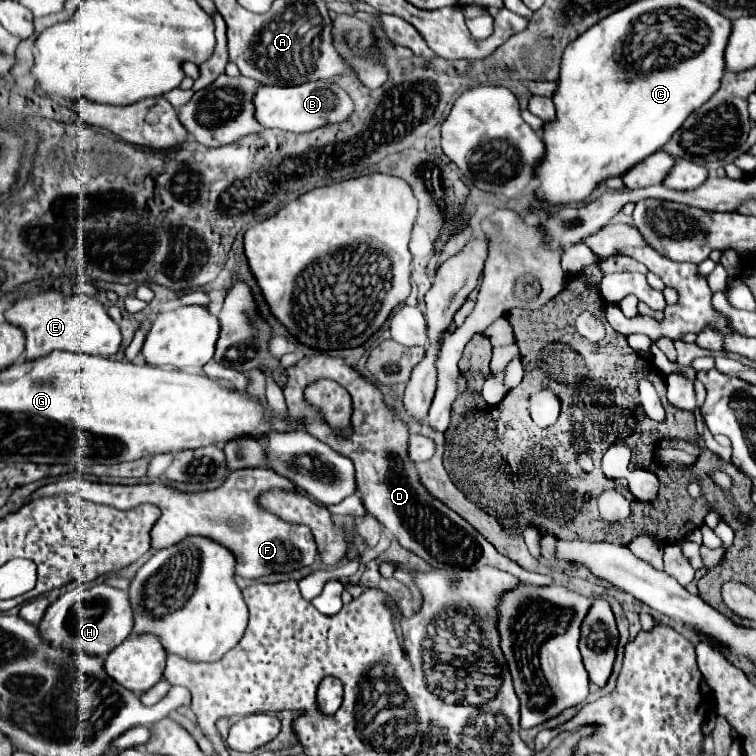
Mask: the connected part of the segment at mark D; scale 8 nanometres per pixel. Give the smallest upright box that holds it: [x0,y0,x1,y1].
[283,354,551,584]

